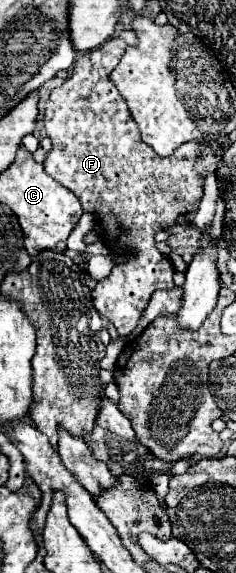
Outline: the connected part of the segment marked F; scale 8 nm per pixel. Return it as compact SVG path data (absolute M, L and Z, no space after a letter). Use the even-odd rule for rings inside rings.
M114 37L94 51L80 53L72 77L52 91L44 113L46 133L54 145L44 163L46 173L68 187L88 213L96 215L114 251L126 255L132 251L128 263L114 265L112 273L92 289L94 307L114 323L122 337L134 331L154 291L174 287L172 263L154 247L154 235L172 227L184 211L194 211L202 197L202 183L194 171L198 143L186 143L174 155L160 157L138 137L138 127L110 81L110 71L126 47L124 39Z

